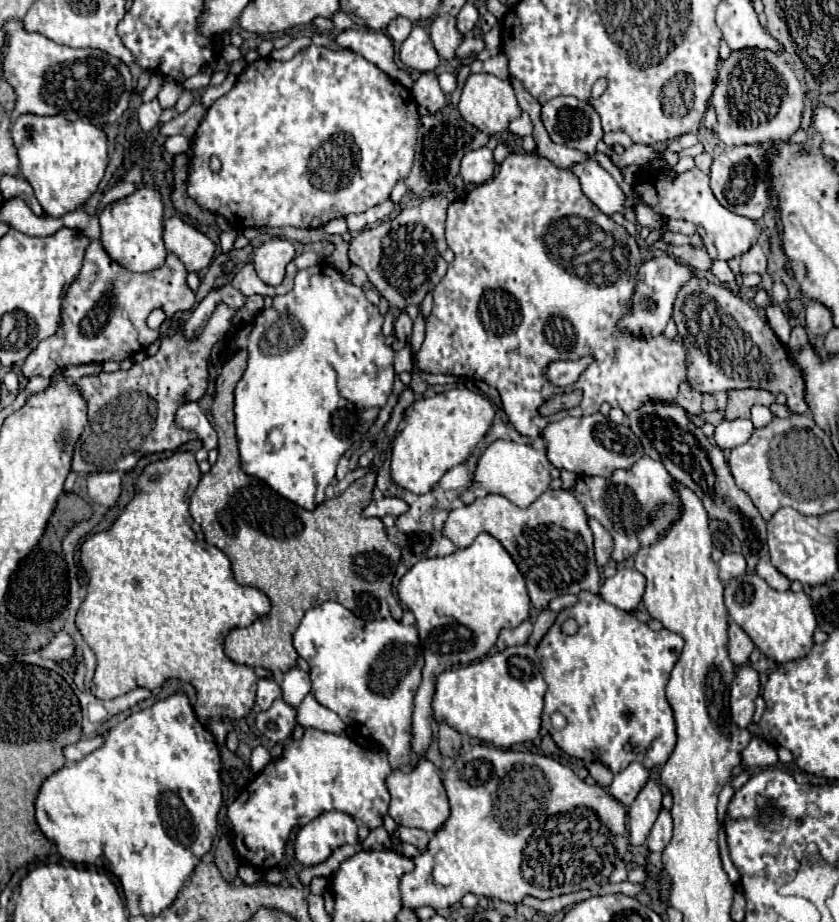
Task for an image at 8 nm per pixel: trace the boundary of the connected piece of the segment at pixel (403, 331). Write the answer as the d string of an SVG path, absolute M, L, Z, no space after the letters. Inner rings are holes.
M402 312L394 322L394 334L398 340L406 340L410 332L412 332L412 318L406 312Z

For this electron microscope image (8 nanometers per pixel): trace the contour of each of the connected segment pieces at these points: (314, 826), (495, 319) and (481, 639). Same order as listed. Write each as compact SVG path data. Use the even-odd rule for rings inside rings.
M336 810L324 812L298 832L294 842L296 860L304 866L324 862L338 846L354 844L358 840L356 830L358 826L352 816Z
M516 152L516 154L508 154L504 158L504 162L500 164L498 174L476 186L472 192L468 192L466 196L450 202L448 206L448 218L446 218L446 242L448 246L454 250L456 258L454 262L450 262L446 276L442 278L442 282L434 288L432 298L434 298L434 308L432 314L426 322L426 338L424 344L418 352L418 366L426 372L434 372L434 374L452 374L452 376L474 376L484 380L488 386L494 386L500 394L502 400L502 408L508 414L508 426L518 430L524 436L536 436L542 432L542 428L550 422L562 420L566 416L572 416L572 408L566 412L558 412L554 416L538 416L538 408L554 394L562 394L562 392L572 392L572 390L582 390L582 402L578 404L578 414L580 416L588 416L598 412L602 402L608 402L612 408L622 408L624 414L636 410L640 404L648 402L648 400L656 400L656 402L674 402L676 392L678 392L678 384L682 378L686 378L686 350L682 346L682 342L676 340L668 340L664 336L656 336L650 340L638 340L632 336L624 336L620 334L620 330L616 328L618 318L628 314L628 306L630 306L630 298L632 298L632 290L634 290L634 282L636 282L636 274L638 268L642 264L640 258L640 250L638 250L638 242L634 236L630 236L622 226L618 226L612 218L604 216L604 212L600 212L582 192L580 182L576 180L576 176L570 170L562 170L556 168L550 160L534 156L534 154L526 154L526 152ZM592 354L594 362L590 364L590 368L580 376L580 380L574 386L566 386L566 388L556 388L552 386L546 376L544 376L544 366L552 360L576 360L580 356Z
M482 532L476 536L476 540L462 550L452 552L444 558L432 558L432 560L420 560L420 564L414 564L400 580L398 584L398 598L412 610L416 616L416 628L420 634L420 646L424 652L424 668L422 668L422 684L414 698L414 716L412 716L412 766L424 756L430 740L432 740L432 728L430 728L430 716L432 716L432 696L434 696L434 684L438 674L442 674L446 668L468 664L472 660L484 658L490 648L496 644L496 638L502 628L518 626L524 622L530 614L530 598L526 592L526 584L522 574L518 572L514 560L508 556L504 546L490 534Z

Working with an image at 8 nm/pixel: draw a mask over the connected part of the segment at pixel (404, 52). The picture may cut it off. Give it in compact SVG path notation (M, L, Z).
M414 26L408 40L400 44L398 56L406 68L418 70L418 72L430 72L440 62L438 52L432 48L432 40L428 32L422 30L420 26Z

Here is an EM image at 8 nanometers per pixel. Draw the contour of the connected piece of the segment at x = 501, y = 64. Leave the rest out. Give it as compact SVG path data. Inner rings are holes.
M500 52L484 62L480 62L478 58L472 62L472 72L488 72L488 74L494 74L506 82L510 82L510 72L508 72L508 58Z

